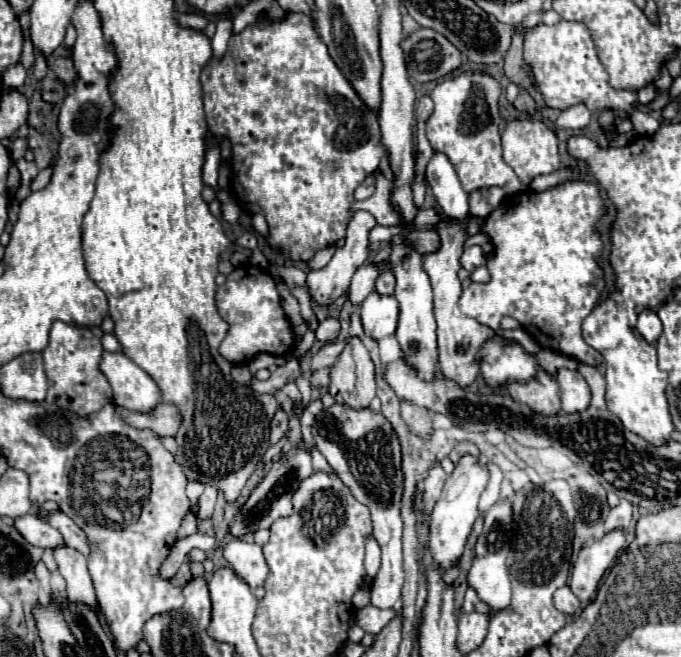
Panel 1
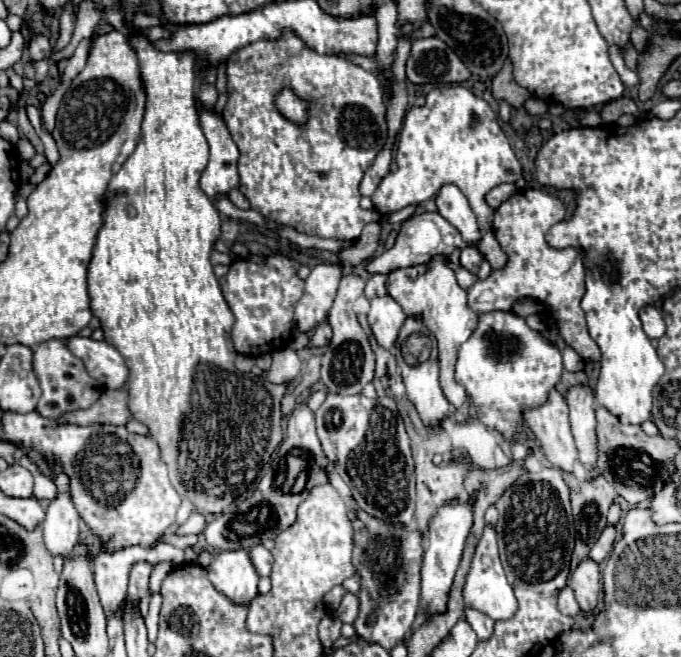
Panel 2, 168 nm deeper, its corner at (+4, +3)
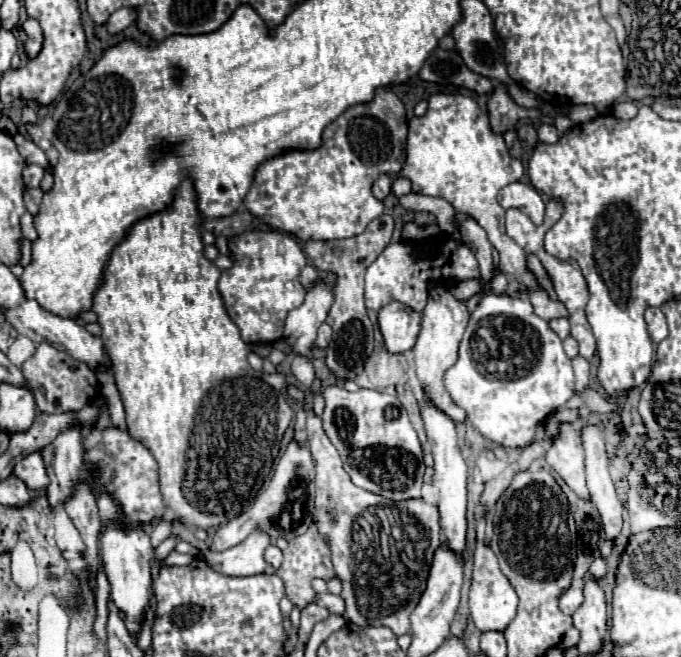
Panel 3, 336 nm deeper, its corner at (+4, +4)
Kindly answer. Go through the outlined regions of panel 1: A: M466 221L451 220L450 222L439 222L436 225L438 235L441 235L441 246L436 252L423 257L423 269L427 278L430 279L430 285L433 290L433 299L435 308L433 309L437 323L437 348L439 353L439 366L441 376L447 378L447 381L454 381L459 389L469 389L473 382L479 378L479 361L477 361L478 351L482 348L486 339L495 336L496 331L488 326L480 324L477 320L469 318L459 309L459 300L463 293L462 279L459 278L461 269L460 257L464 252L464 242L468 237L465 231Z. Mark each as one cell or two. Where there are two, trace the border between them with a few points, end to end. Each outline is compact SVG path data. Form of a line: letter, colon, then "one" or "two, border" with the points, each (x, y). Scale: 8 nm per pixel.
A: one

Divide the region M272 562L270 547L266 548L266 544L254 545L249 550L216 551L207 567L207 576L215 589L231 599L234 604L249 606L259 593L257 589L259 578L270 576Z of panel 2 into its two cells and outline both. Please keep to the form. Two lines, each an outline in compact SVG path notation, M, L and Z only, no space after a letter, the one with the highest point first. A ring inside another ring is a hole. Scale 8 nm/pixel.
M266 544L254 545L248 550L248 554L259 578L269 577L273 562L270 547L266 548Z
M247 549L216 551L207 567L207 576L218 592L234 604L249 606L258 595L258 572Z

